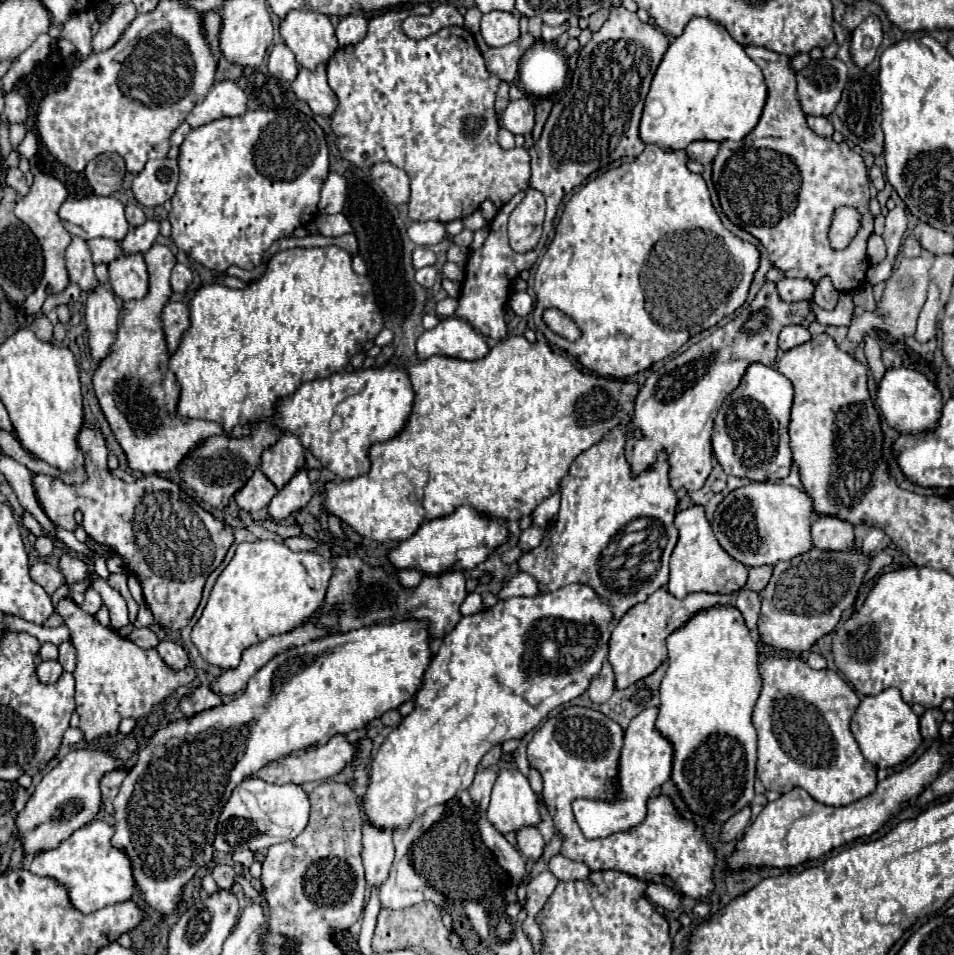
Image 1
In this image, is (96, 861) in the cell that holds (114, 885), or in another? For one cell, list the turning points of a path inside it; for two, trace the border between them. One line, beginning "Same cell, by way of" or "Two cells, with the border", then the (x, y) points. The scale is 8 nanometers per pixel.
Same cell, by way of (102, 874)

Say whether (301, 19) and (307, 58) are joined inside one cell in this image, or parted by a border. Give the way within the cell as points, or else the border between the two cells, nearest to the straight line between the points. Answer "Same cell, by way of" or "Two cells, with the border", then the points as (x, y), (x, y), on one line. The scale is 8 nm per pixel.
Same cell, by way of (311, 38)

